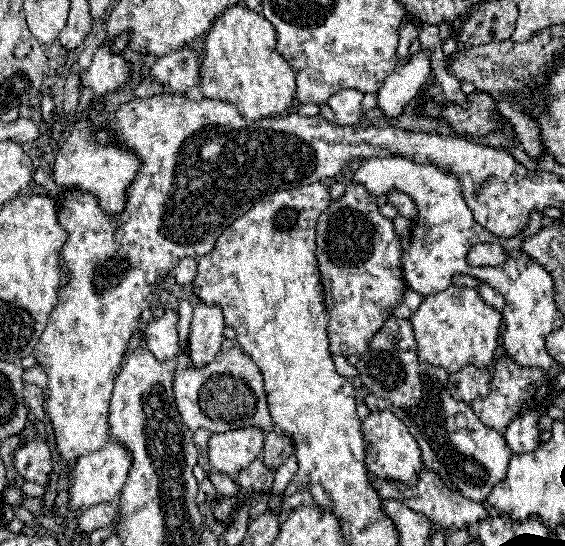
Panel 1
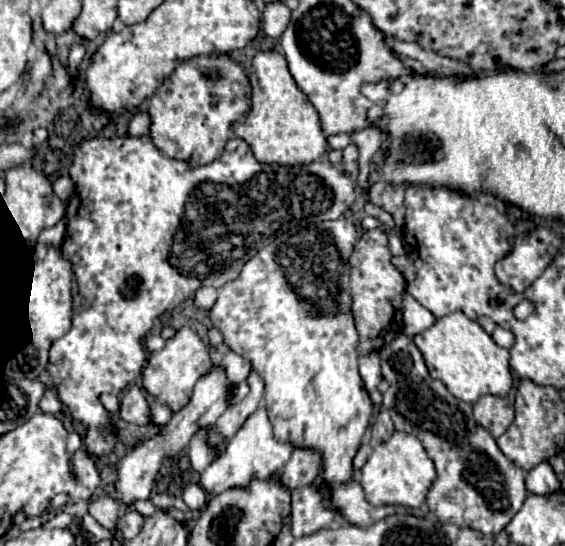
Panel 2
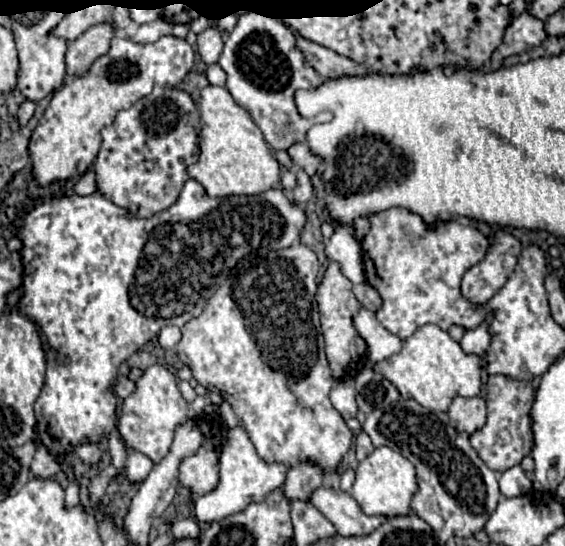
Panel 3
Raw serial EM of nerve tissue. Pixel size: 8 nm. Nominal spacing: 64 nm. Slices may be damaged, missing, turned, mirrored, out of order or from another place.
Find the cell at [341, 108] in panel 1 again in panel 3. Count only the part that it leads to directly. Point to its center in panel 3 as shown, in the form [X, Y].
[303, 193]

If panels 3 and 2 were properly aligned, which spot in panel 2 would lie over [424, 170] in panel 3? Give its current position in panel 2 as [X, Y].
[470, 158]

